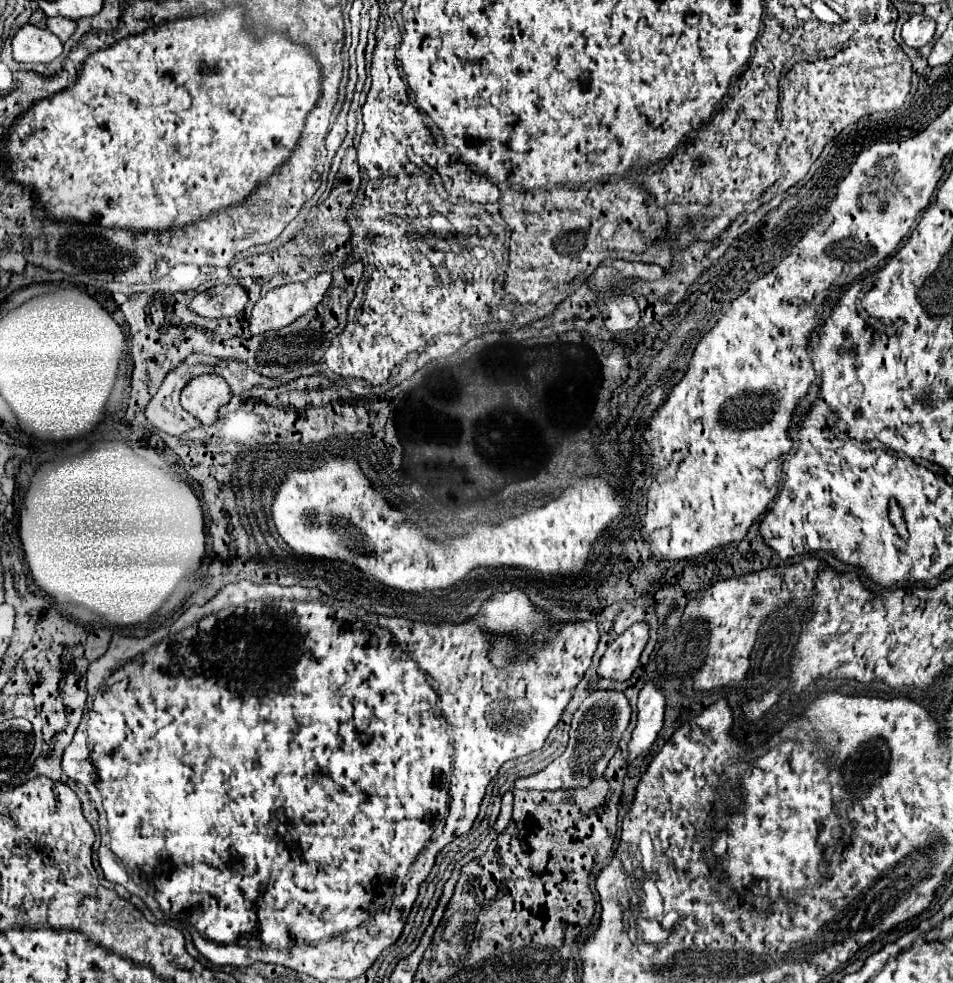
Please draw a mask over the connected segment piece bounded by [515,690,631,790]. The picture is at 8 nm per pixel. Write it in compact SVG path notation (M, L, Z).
M623 690L591 692L581 702L579 710L573 714L567 750L541 772L515 780L515 788L521 788L521 790L583 788L595 776L603 774L603 768L607 768L607 760L611 760L611 756L617 752L617 744L621 740L621 734L629 726L629 720L631 720L631 706L629 706L629 700Z

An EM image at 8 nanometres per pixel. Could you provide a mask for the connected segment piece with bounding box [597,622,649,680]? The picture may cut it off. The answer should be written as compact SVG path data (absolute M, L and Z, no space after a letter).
M635 622L629 630L625 630L603 654L597 674L613 680L631 678L633 670L639 666L639 656L649 642L649 624Z

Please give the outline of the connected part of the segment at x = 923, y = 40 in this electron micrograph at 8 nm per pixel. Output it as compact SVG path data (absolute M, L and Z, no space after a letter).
M913 14L903 24L903 42L911 48L921 48L931 42L935 34L935 20L925 14Z

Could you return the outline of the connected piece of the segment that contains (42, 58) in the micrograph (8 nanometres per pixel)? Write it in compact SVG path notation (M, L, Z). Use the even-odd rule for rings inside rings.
M23 24L11 38L11 50L15 62L47 64L61 54L63 44L55 34L47 30L35 28L31 24Z

